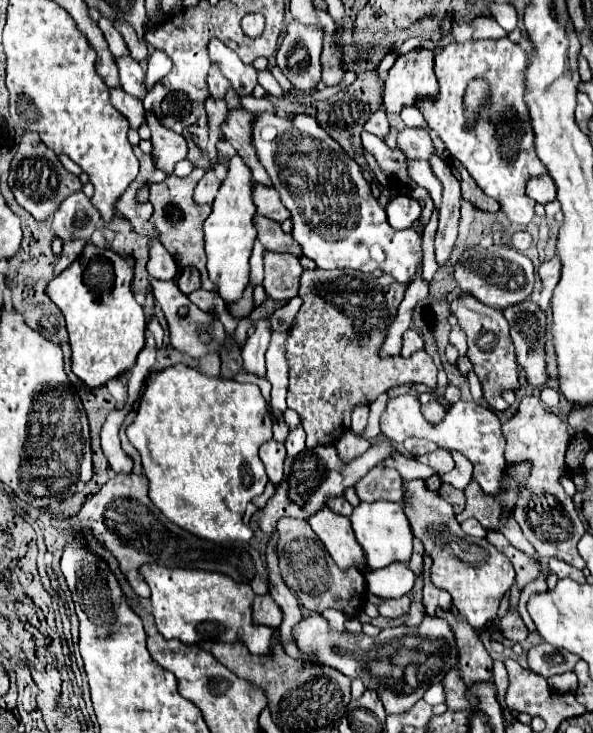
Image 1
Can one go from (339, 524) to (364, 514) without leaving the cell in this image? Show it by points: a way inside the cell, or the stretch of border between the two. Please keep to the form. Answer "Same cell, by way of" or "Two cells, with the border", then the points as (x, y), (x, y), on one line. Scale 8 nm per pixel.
Two cells, with the border (350, 517), (357, 543), (359, 543), (359, 545), (363, 548), (363, 555), (364, 560), (366, 560), (366, 566)

